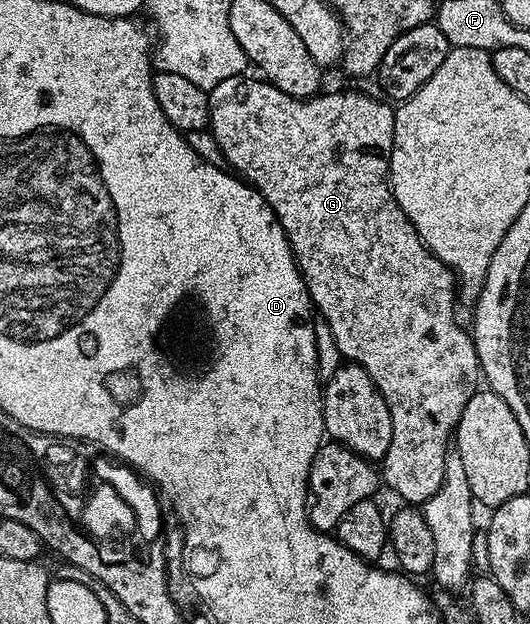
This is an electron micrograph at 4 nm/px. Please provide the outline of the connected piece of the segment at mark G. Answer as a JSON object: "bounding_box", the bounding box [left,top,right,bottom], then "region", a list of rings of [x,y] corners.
{"bounding_box":[208,74,480,505],"region":[[[245,74],[228,77],[228,81],[220,81],[208,94],[210,96],[210,125],[208,130],[214,134],[222,150],[222,158],[241,178],[253,185],[268,201],[268,205],[276,213],[284,233],[288,237],[294,260],[310,294],[311,304],[321,318],[332,329],[332,337],[336,337],[336,345],[340,349],[343,360],[358,363],[366,370],[368,377],[380,389],[384,401],[388,405],[388,413],[392,413],[392,445],[388,445],[388,453],[380,461],[380,479],[402,498],[406,505],[422,505],[440,489],[444,481],[446,457],[451,454],[454,431],[460,421],[460,413],[464,413],[464,405],[480,387],[480,368],[478,354],[469,330],[462,331],[458,324],[458,315],[454,312],[456,304],[456,276],[446,264],[437,259],[424,245],[424,241],[416,233],[412,221],[400,209],[396,197],[390,191],[390,154],[394,144],[395,108],[389,102],[381,103],[370,95],[361,95],[358,91],[330,91],[319,93],[309,99],[297,99],[272,84],[265,78],[246,79]]]}

